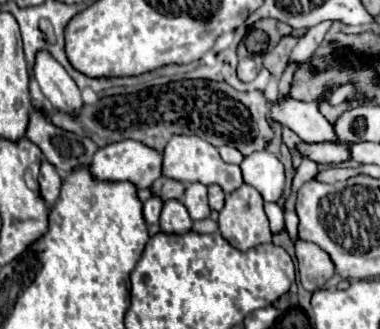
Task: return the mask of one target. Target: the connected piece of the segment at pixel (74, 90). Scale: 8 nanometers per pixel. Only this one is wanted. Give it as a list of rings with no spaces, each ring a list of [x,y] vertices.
[[[38,52],[34,78],[42,94],[50,100],[50,104],[56,110],[76,116],[84,108],[84,100],[76,82],[64,72],[60,64],[56,64],[56,60],[52,60],[48,52]]]

